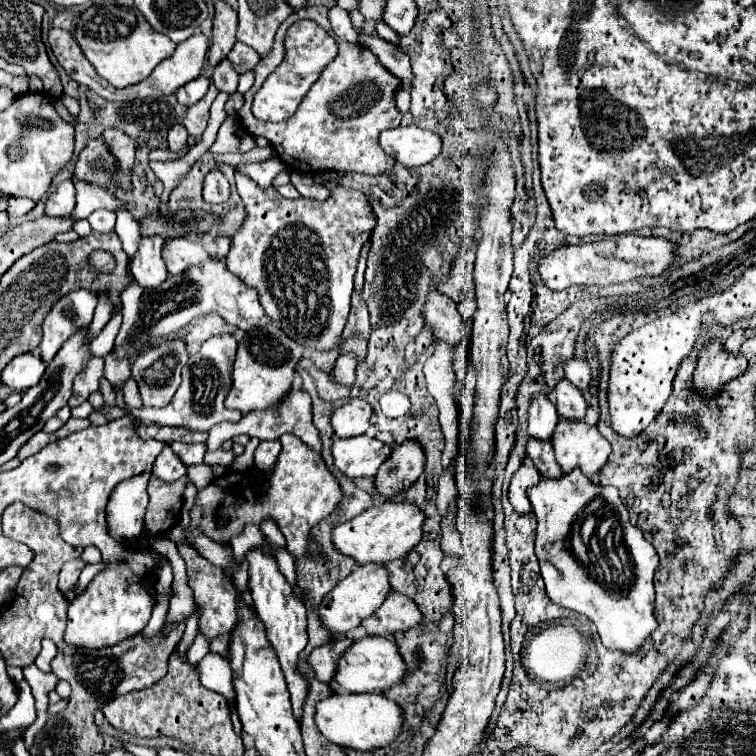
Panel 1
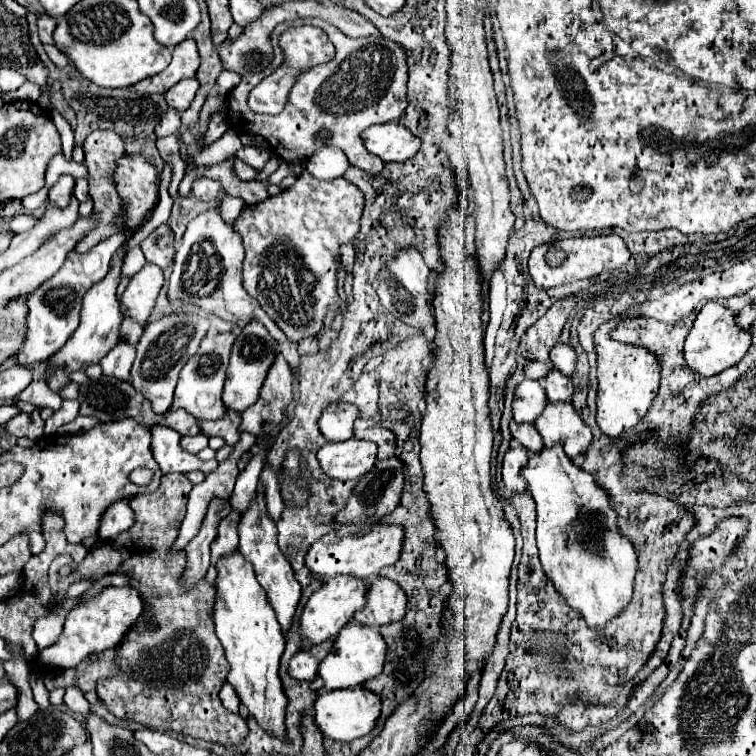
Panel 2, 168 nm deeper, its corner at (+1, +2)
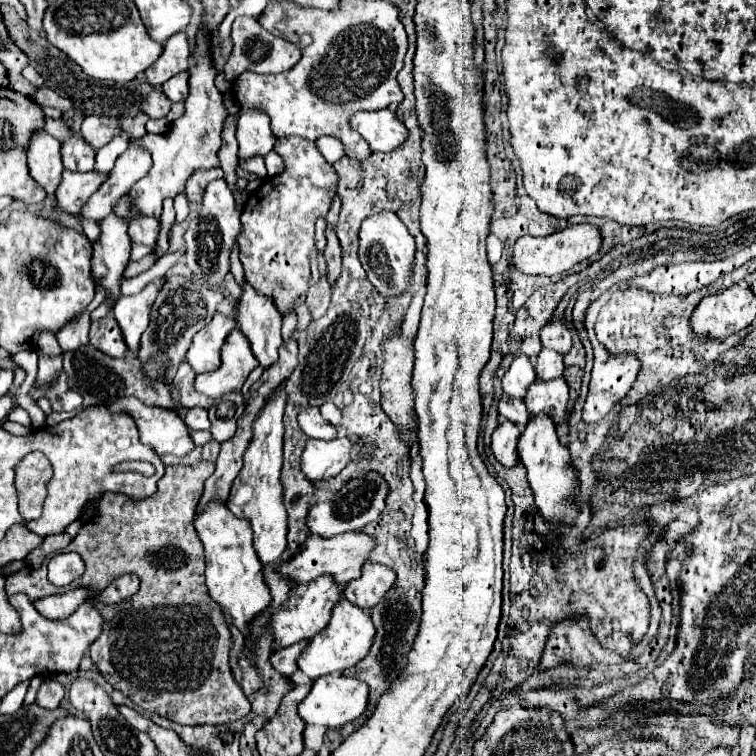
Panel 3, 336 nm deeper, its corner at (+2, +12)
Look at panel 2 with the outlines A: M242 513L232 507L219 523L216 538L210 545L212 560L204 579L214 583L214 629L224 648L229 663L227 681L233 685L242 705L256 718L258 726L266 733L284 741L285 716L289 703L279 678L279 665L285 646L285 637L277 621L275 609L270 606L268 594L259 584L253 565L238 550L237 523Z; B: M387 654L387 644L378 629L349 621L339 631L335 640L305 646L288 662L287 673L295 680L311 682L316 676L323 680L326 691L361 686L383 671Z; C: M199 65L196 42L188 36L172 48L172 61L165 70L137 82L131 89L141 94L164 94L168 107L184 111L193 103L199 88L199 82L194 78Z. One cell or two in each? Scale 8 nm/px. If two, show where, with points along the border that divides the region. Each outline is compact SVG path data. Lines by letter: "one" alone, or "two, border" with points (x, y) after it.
A: two, border (237, 549), (223, 555), (214, 564), (216, 570), (214, 583)
B: two, border (334, 640), (330, 649), (317, 666), (317, 675)
C: two, border (193, 78), (183, 78), (163, 93)

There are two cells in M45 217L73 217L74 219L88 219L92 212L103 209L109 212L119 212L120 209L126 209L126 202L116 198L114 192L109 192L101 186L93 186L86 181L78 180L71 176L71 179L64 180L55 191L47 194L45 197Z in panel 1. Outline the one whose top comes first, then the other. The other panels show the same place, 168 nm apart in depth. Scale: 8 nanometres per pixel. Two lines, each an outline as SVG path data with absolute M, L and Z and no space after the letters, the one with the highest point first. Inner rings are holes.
M74 175L71 176L71 179L77 189L77 203L71 214L74 219L88 219L88 216L98 209L115 213L120 209L126 209L126 202L116 198L114 192L78 180Z
M72 179L64 180L55 191L45 197L45 217L71 217L77 203L77 189Z

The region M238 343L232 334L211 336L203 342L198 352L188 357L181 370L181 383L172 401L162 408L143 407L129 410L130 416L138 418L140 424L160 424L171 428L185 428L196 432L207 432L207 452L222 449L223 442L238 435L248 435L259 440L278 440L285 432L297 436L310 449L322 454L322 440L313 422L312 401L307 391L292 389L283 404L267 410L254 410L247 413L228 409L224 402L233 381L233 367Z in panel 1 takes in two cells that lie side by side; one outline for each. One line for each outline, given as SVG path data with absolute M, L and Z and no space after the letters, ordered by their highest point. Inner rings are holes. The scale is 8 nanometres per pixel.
M232 334L211 336L203 342L198 352L188 357L188 362L181 370L181 383L172 401L162 408L143 407L129 410L130 416L138 418L140 424L160 424L171 428L185 428L196 432L207 432L214 425L229 421L239 422L243 413L228 409L224 402L230 392L233 381L233 367L238 343Z
M292 389L283 404L275 408L270 408L267 410L254 410L251 412L243 413L242 419L239 422L221 422L209 430L209 437L207 439L207 452L215 452L215 450L222 449L223 442L226 440L231 440L238 435L248 435L249 437L259 438L259 440L278 440L285 432L291 432L294 436L297 436L306 446L310 449L322 454L322 440L320 432L317 426L313 422L313 411L312 411L312 401L310 395L307 391L301 389L300 391L295 391Z

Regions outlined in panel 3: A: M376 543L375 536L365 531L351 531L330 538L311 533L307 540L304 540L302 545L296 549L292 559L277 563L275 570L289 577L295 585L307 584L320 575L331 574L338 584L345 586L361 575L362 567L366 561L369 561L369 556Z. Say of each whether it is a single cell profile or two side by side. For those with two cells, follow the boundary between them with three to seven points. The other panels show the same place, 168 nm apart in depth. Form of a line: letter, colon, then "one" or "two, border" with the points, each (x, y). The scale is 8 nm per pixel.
A: one

